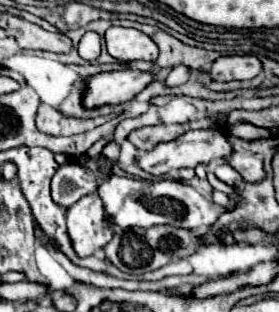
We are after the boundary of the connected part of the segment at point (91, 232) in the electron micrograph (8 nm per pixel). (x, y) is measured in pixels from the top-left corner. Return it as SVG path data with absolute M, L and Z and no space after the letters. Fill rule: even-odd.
M90 194L68 208L68 234L78 256L90 256L112 240L114 224L104 216L100 196Z

